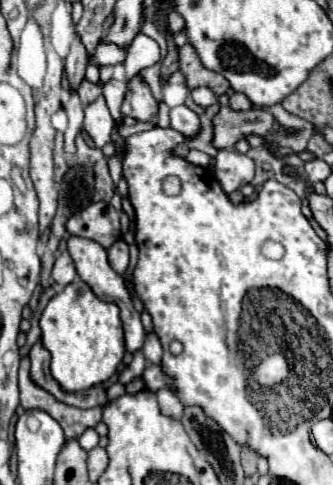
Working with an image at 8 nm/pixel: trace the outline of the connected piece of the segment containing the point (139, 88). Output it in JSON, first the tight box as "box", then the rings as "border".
{"box":[122,76,158,122],"border":[[[134,76],[128,82],[128,90],[126,90],[126,96],[122,102],[122,114],[146,122],[156,112],[158,112],[158,104],[150,92],[150,86],[144,82],[144,78]]]}

